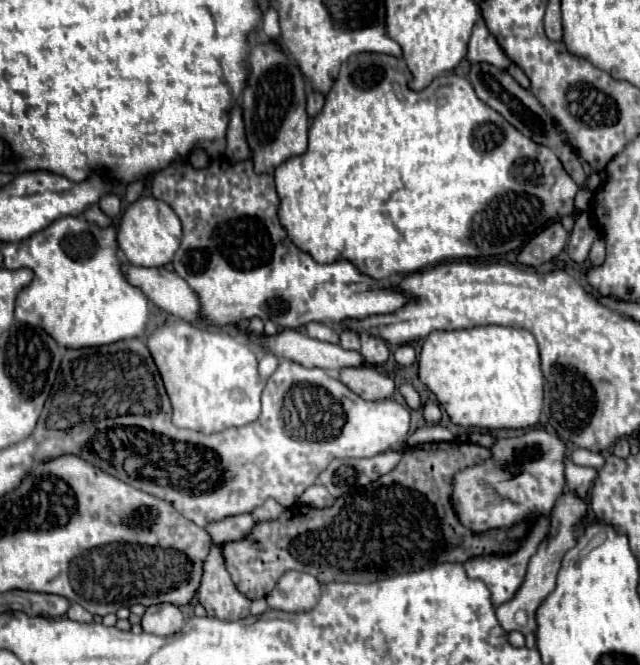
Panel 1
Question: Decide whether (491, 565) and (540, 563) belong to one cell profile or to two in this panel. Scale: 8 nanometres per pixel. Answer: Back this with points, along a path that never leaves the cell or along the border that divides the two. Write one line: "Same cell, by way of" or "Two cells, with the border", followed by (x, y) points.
Two cells, with the border (496, 609), (501, 604), (511, 600), (515, 592), (521, 587), (531, 556), (535, 554), (539, 544), (548, 534), (549, 518)

